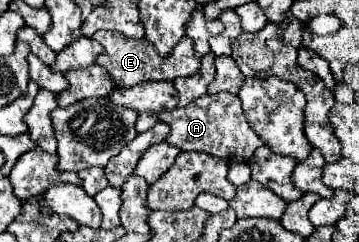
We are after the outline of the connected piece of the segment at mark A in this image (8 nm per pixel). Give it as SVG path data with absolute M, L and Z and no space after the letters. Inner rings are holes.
M206 93L204 97L192 101L192 105L160 111L158 119L170 125L170 135L166 137L170 145L176 145L182 151L204 151L226 163L246 163L254 151L264 145L260 137L250 129L238 95L232 93Z

